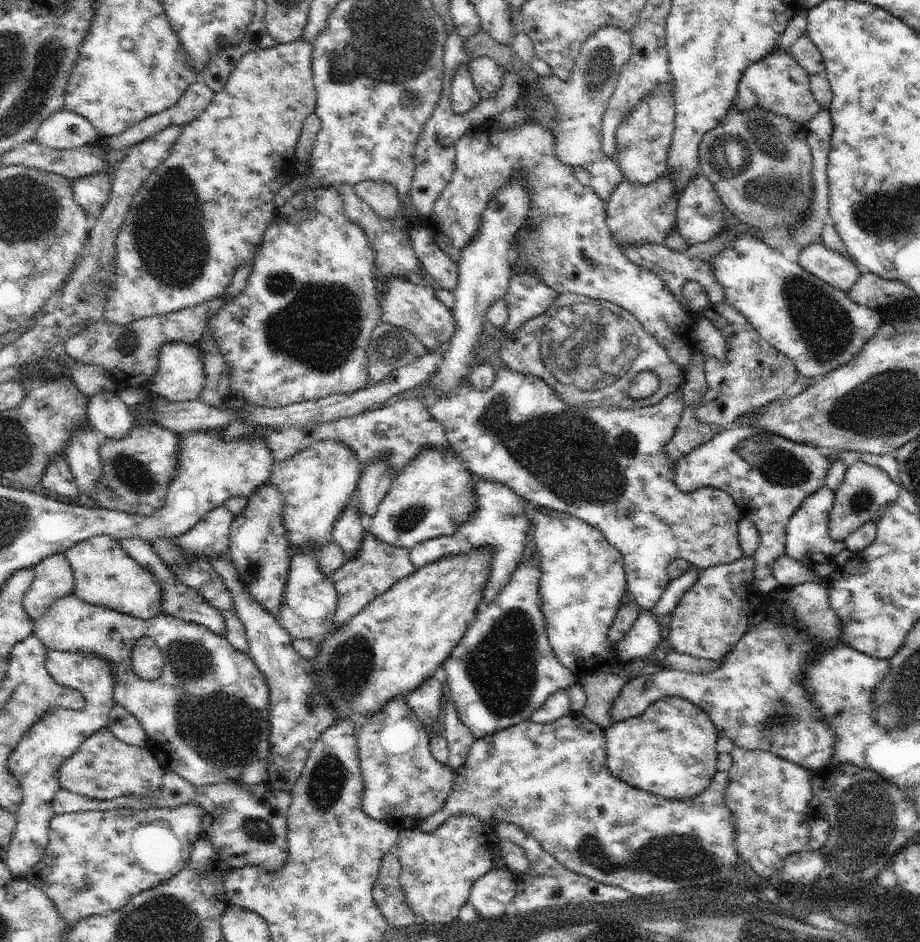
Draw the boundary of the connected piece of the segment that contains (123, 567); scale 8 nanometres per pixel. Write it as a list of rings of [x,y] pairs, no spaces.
[[[96,535],[69,548],[64,556],[74,575],[72,594],[89,605],[146,620],[161,614],[161,588],[151,573],[144,570],[108,535]]]

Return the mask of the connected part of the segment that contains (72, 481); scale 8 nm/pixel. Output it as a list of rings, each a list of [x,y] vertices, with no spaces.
[[[64,455],[54,457],[46,466],[46,470],[39,480],[39,486],[44,488],[46,492],[62,496],[62,498],[80,496],[76,479],[71,473],[68,463],[67,457]]]

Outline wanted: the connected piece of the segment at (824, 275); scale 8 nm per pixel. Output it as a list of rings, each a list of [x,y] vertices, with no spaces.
[[[822,241],[802,250],[797,263],[802,270],[845,293],[855,288],[862,275],[854,262],[828,250]]]

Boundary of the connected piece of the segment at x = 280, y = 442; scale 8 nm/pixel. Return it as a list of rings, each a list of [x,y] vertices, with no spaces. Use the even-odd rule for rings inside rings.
[[[420,396],[405,398],[388,407],[366,409],[360,414],[332,419],[328,422],[308,423],[301,427],[282,425],[279,429],[270,427],[267,438],[263,439],[278,462],[291,459],[316,441],[328,439],[336,439],[351,446],[359,458],[361,470],[371,463],[373,458],[388,452],[391,454],[389,461],[395,470],[395,476],[420,452],[423,446],[448,444],[444,425],[431,415]]]

